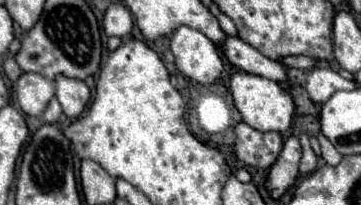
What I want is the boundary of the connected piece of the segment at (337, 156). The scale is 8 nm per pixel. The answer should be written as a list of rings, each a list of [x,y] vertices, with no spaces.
[[[319,133],[319,143],[321,143],[321,157],[323,157],[329,165],[337,165],[343,155],[329,143],[329,139],[327,139],[323,133]]]

